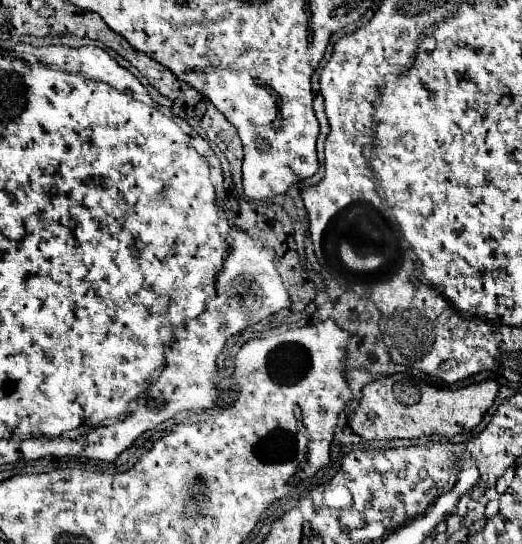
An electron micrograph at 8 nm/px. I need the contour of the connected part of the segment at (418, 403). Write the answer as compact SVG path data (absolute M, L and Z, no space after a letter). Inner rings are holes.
M404 373L376 379L362 387L362 399L356 411L348 417L350 429L366 441L418 439L424 435L458 435L472 431L492 407L498 395L498 383L488 379L476 385L448 389L432 387L426 381L408 379Z

